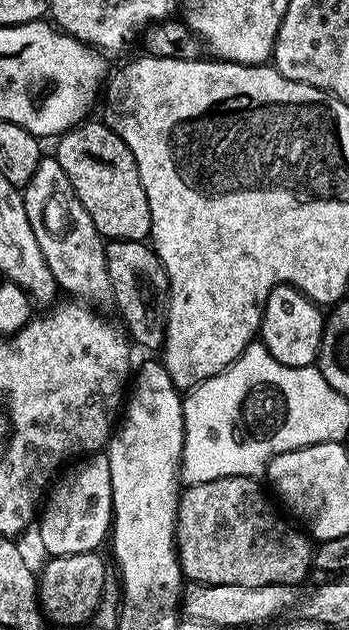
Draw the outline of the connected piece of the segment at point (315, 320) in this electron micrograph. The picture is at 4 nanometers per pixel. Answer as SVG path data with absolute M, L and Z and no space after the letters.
M276 285L264 304L264 314L258 334L259 340L286 367L316 365L320 355L322 331L326 313L321 306L299 293L293 285Z

